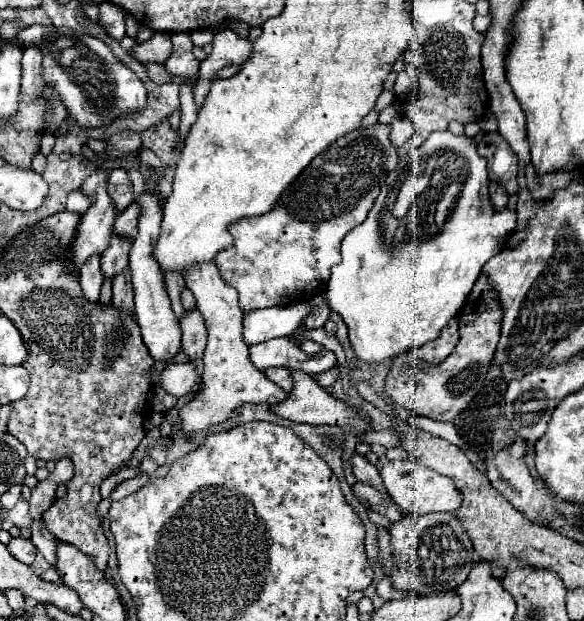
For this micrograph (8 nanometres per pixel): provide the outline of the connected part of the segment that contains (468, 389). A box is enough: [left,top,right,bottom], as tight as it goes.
[385,273,501,421]

